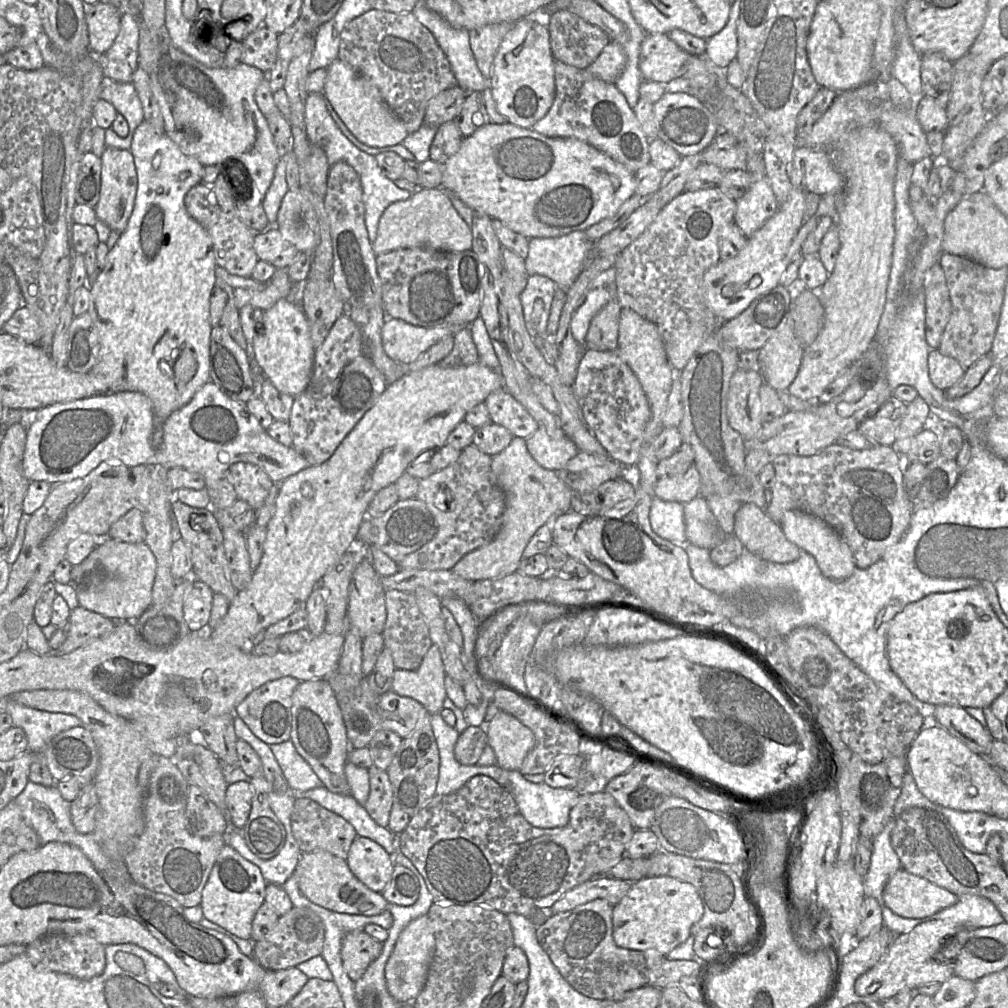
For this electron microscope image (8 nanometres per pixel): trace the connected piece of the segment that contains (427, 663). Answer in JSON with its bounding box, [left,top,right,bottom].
[391,644,447,714]

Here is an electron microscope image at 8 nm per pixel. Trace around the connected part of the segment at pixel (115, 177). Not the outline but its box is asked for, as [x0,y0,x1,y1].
[95,147,138,233]

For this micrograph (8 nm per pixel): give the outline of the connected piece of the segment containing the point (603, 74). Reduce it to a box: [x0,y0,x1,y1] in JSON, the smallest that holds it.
[586,41,626,84]

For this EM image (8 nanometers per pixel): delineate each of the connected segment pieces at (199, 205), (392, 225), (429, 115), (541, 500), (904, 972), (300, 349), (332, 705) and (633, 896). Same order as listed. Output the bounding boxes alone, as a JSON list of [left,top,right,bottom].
[[185,173,258,277],[372,188,472,255],[424,85,466,127],[451,437,575,582],[854,920,965,1002],[251,298,314,397],[290,678,350,795],[613,876,704,955]]

